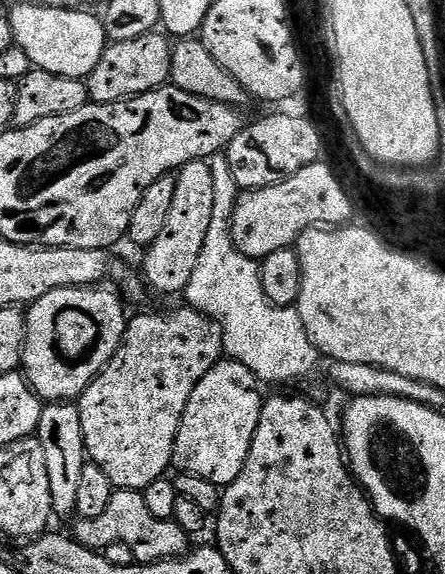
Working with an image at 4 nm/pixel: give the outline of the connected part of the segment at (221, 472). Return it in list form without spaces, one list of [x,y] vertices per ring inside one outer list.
[[[220,359],[205,379],[193,387],[193,395],[189,395],[173,447],[172,466],[176,470],[179,468],[180,474],[200,477],[208,486],[226,487],[235,482],[237,475],[241,475],[241,467],[245,467],[261,419],[265,397],[259,394],[259,389],[261,383],[249,367],[230,359]]]

